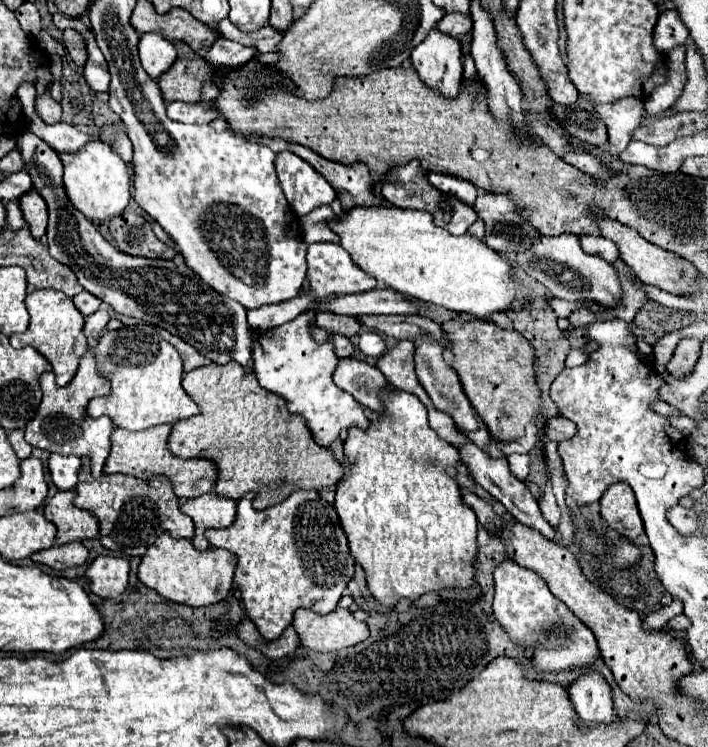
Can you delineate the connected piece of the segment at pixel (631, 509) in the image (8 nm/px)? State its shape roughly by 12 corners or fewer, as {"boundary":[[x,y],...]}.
{"boundary":[[626,482],[600,498],[600,514],[628,540],[644,534],[636,496]]}

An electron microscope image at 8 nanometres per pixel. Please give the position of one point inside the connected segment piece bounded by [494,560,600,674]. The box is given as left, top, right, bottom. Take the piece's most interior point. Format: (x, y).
(555, 640)

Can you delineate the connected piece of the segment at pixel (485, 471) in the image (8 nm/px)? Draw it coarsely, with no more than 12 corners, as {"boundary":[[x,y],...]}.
{"boundary":[[476,444],[458,448],[460,464],[522,524],[554,540],[536,498],[508,460]]}

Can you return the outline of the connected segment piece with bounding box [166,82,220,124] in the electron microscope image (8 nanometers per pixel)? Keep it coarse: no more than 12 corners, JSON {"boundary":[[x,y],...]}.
{"boundary":[[218,84],[202,86],[202,100],[166,106],[168,118],[188,124],[210,124],[218,116],[214,106]]}

